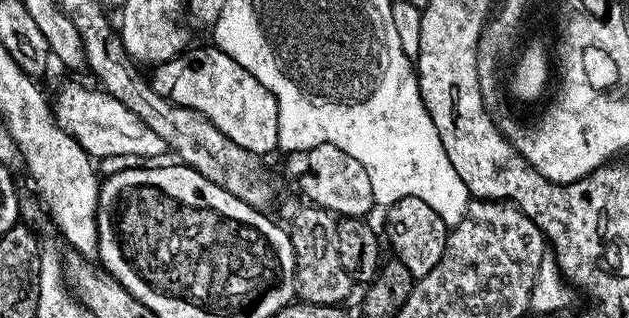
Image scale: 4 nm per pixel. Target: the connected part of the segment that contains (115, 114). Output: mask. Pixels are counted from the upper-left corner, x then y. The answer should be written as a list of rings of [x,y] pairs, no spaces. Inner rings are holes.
[[[65,85],[60,95],[54,98],[56,122],[76,140],[93,159],[107,160],[114,156],[134,156],[138,160],[156,160],[166,147],[162,136],[146,128],[126,104],[105,94],[103,89],[87,90],[84,86]]]

